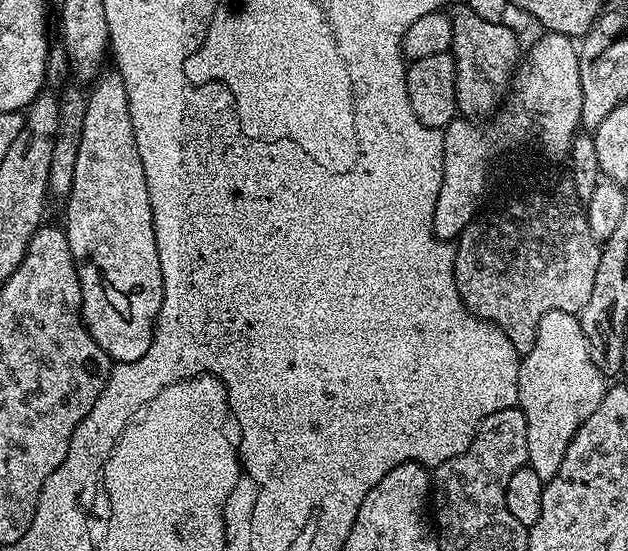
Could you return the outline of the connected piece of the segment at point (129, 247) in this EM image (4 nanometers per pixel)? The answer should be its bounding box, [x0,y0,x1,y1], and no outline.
[66,74,164,363]

